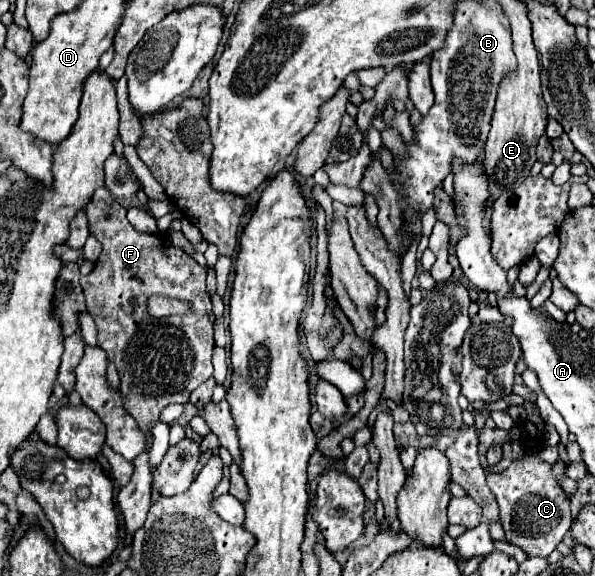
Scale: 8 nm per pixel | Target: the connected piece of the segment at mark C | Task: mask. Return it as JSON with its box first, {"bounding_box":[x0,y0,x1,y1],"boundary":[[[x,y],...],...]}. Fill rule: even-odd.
{"bounding_box":[488,422,572,558],"boundary":[[[522,422],[514,426],[522,430],[520,442],[526,446],[526,454],[522,460],[514,460],[504,472],[488,472],[488,486],[498,500],[506,540],[514,546],[520,546],[530,556],[546,558],[562,542],[564,534],[572,526],[570,500],[554,476],[552,464],[536,456],[544,448],[544,440],[526,434]]]}

